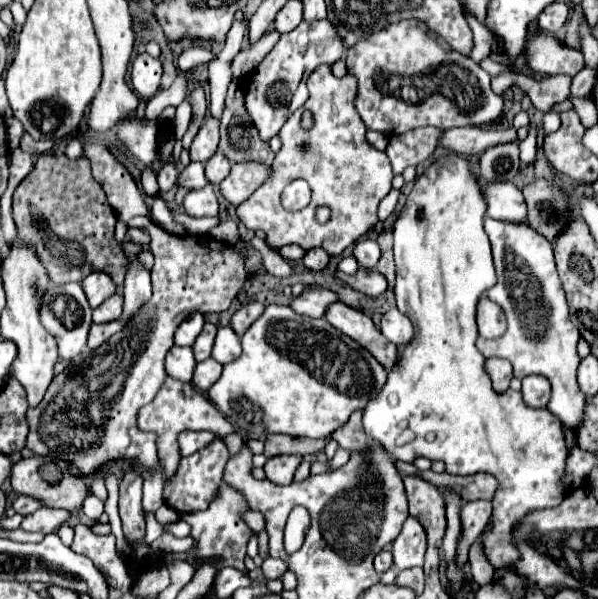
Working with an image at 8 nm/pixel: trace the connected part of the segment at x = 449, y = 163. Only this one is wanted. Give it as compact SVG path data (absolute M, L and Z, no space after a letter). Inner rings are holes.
M446 155L440 157L438 163L434 163L422 177L418 177L412 193L406 199L406 205L402 207L396 223L394 223L394 263L396 263L396 303L398 309L412 321L414 325L414 339L402 349L400 359L396 361L394 369L388 373L388 381L382 387L382 391L372 397L368 401L368 407L364 409L364 431L370 439L380 441L388 453L396 459L396 461L404 461L404 463L412 463L418 457L426 457L430 461L444 461L446 465L446 473L450 475L474 475L478 471L482 473L490 473L496 477L498 481L498 489L494 493L492 499L492 529L484 535L482 539L482 553L486 555L486 559L490 561L490 565L494 569L508 569L512 567L512 563L516 563L520 559L520 553L516 549L514 537L512 537L512 529L524 519L524 515L528 515L530 511L536 509L548 509L548 507L556 507L564 501L566 497L566 489L562 487L562 479L564 479L564 469L566 469L566 457L568 457L568 449L564 443L564 433L562 433L562 423L556 415L552 415L548 409L530 409L526 407L526 403L522 401L520 391L504 391L504 393L496 393L492 389L492 383L484 371L484 355L476 349L476 339L478 339L478 329L476 329L476 303L482 297L484 291L488 291L490 287L496 285L496 271L494 271L494 263L492 263L492 253L490 253L490 243L488 243L488 235L482 229L482 219L484 219L486 207L484 207L484 199L480 199L480 187L476 183L476 175L470 167L470 163L466 159L460 159L460 155ZM406 431L412 431L414 437L408 441L404 437Z

